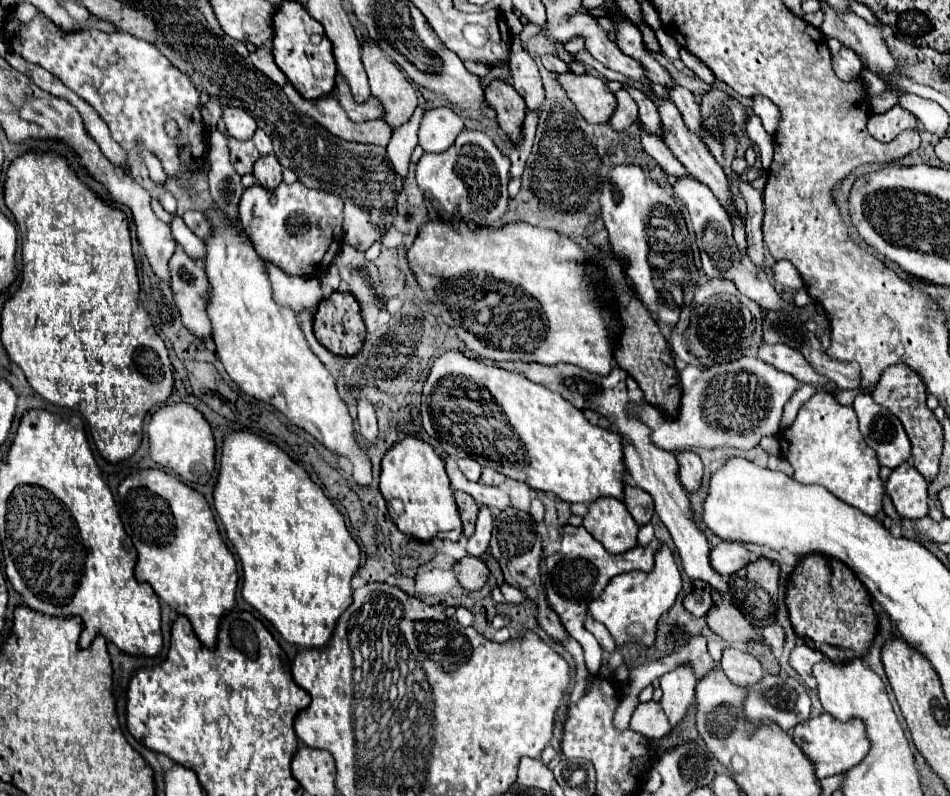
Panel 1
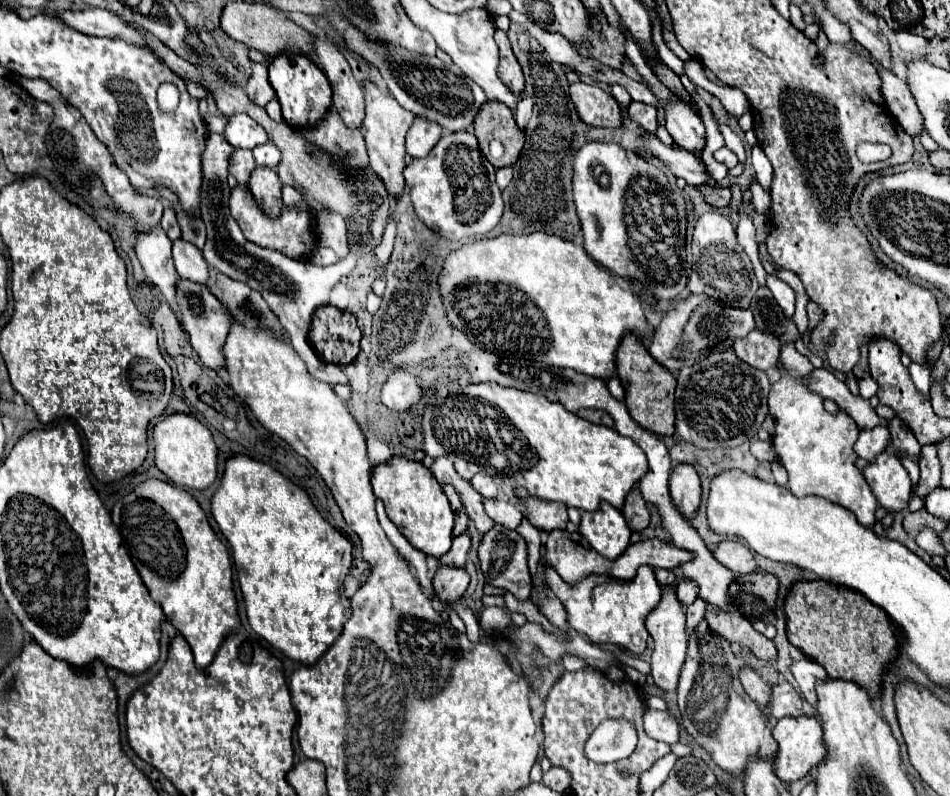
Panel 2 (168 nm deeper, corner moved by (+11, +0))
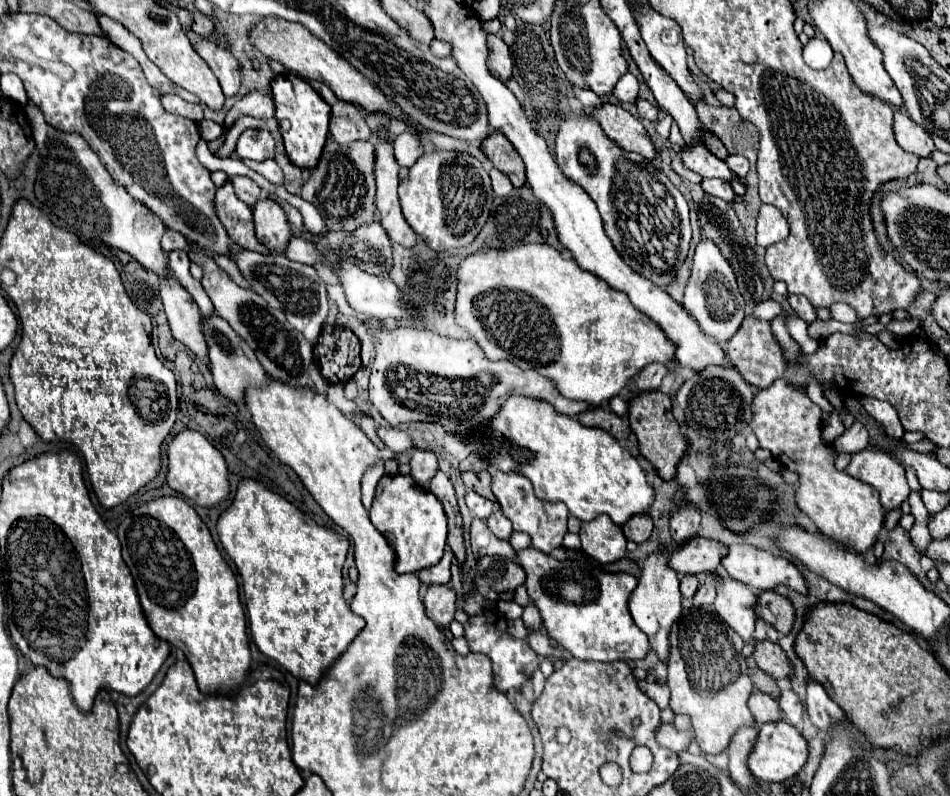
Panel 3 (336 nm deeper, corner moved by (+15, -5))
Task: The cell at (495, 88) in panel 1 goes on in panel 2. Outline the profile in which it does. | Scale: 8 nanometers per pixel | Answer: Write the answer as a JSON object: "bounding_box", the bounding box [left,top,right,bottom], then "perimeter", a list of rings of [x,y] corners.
{"bounding_box":[474,103,524,167],"perimeter":[[[486,103],[474,121],[474,133],[484,157],[496,167],[510,167],[524,147],[524,133],[514,121],[514,113],[500,103]]]}

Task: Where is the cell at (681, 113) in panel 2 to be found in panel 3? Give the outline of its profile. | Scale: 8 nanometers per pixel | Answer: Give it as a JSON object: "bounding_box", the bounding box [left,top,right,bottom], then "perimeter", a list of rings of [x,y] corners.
{"bounding_box":[680,144,734,180],"perimeter":[[[684,144],[680,148],[680,158],[684,166],[692,172],[698,172],[702,178],[722,178],[730,180],[734,174],[728,170],[726,162],[716,158],[704,144],[700,146],[688,146]]]}

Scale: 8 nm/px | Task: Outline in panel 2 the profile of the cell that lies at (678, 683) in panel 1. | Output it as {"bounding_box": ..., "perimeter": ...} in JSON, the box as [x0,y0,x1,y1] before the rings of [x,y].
{"bounding_box":[646,589,688,691],"perimeter":[[[674,589],[662,591],[658,605],[646,617],[646,629],[648,629],[650,637],[654,639],[654,653],[652,653],[652,663],[650,663],[652,665],[652,677],[654,677],[654,683],[664,691],[676,691],[676,681],[678,681],[680,669],[684,665],[686,643],[688,643],[684,623],[686,623],[684,607],[678,601]]]}

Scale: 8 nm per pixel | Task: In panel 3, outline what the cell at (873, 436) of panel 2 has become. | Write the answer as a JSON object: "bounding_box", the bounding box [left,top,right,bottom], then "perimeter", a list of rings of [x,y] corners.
{"bounding_box":[832,424,868,454],"perimeter":[[[854,424],[840,438],[836,438],[832,446],[844,454],[856,454],[856,452],[868,448],[868,432],[864,430],[864,426]]]}

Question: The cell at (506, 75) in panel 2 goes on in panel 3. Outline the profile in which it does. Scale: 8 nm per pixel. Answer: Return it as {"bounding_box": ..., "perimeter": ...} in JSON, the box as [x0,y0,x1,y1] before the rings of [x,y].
{"bounding_box":[488,34,512,82],"perimeter":[[[490,34],[488,48],[490,48],[490,56],[488,56],[490,74],[500,82],[508,82],[512,78],[512,60],[510,60],[508,46],[498,34]]]}

